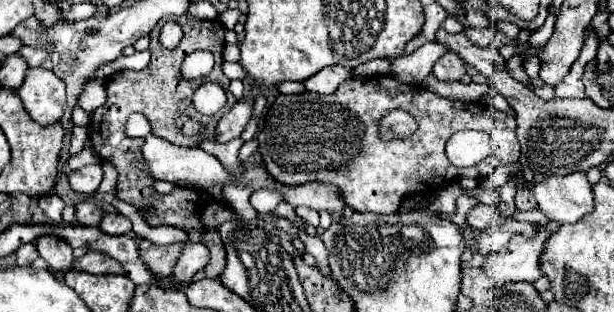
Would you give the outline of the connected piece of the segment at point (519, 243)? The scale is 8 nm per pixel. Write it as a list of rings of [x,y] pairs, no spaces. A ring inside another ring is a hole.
[[[537,225],[537,237],[513,237],[501,251],[487,257],[485,269],[497,289],[505,289],[513,283],[533,283],[541,277],[539,271],[539,255],[543,251],[543,243],[551,235],[549,227]]]

